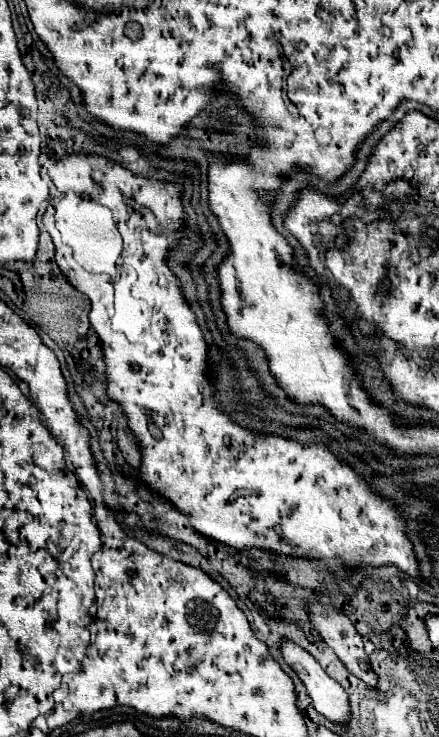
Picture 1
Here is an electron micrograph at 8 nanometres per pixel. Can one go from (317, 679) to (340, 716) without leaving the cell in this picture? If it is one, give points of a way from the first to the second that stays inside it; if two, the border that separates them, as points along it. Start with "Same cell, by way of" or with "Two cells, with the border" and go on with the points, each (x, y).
Same cell, by way of (324, 697)

